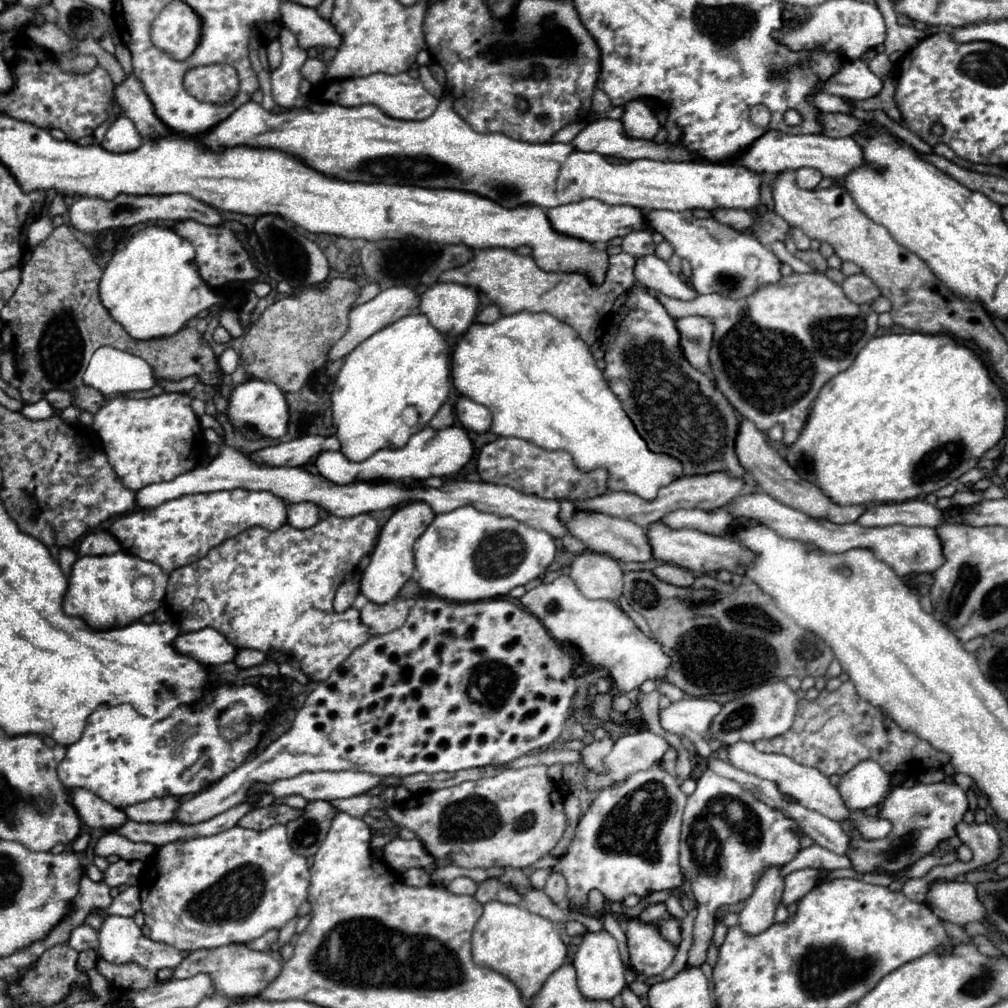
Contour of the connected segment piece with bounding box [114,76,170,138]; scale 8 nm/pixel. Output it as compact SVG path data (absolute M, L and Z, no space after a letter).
M128 76L120 86L116 86L114 100L122 106L122 116L128 116L142 136L156 138L170 134L168 128L156 118L154 106L144 94L136 76Z

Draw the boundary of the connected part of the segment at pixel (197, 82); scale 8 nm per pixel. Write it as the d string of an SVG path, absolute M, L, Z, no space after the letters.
M230 64L192 68L184 74L184 88L190 96L202 102L226 104L238 92L238 74Z

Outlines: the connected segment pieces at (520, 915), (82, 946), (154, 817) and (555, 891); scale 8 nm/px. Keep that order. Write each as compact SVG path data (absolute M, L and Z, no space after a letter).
M486 902L480 920L472 932L472 956L478 966L492 968L510 978L530 1000L548 980L548 976L566 962L566 946L554 922L528 912L516 904Z
M80 924L70 932L68 946L82 952L82 950L98 950L98 932L86 924Z
M172 796L166 798L154 798L148 802L140 802L140 804L132 804L128 808L122 808L124 814L130 820L136 822L168 822L174 818L174 812L178 808L178 800Z
M550 870L548 874L548 880L546 880L546 886L544 886L544 892L548 894L548 898L554 902L554 904L562 904L566 900L566 878L556 872L556 870Z

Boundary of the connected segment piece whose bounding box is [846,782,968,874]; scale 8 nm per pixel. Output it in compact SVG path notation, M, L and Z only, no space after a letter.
M936 782L936 786L916 784L910 788L898 786L882 802L880 816L892 822L892 832L884 840L866 840L856 830L850 832L850 850L846 852L856 872L890 872L896 874L912 866L922 856L930 854L940 840L954 836L954 826L968 810L966 792L954 782Z

